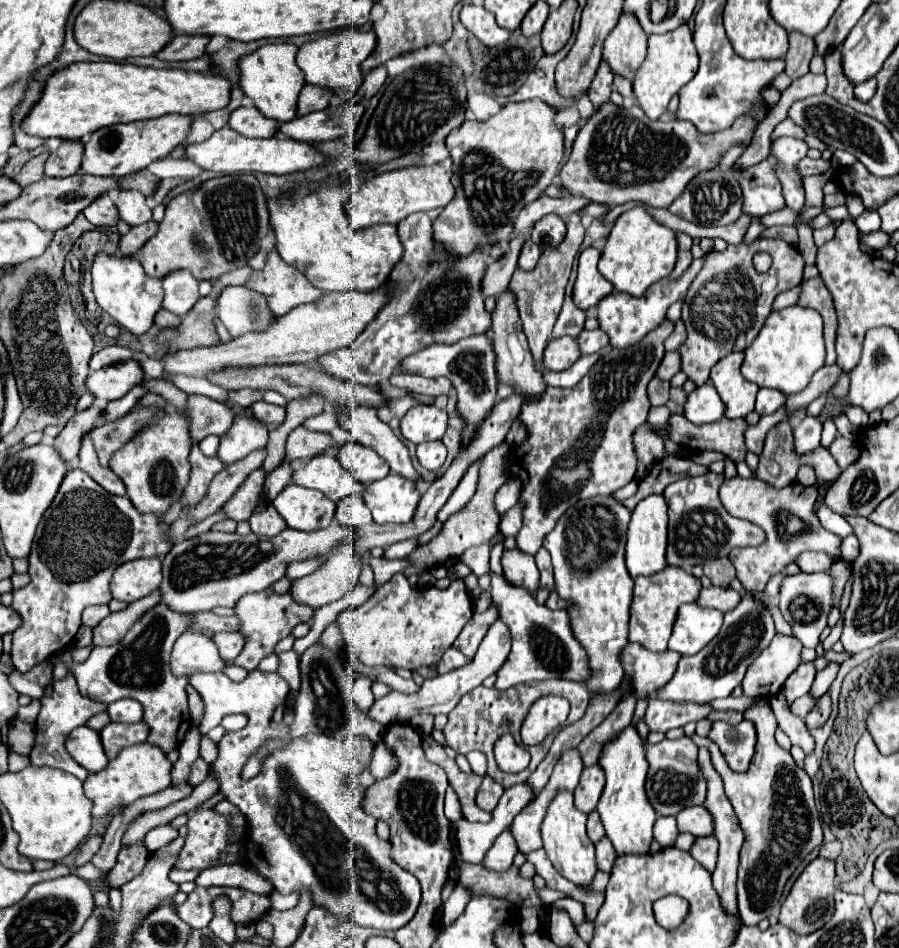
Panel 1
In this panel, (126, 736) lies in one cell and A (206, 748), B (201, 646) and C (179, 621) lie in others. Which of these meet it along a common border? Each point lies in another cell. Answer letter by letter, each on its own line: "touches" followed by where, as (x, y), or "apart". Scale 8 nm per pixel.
A: apart
B: apart
C: touches (148, 728)

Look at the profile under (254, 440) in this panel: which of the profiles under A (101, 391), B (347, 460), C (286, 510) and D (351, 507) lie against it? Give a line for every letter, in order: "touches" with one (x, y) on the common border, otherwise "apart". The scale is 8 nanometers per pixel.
A: apart
B: apart
C: apart
D: apart

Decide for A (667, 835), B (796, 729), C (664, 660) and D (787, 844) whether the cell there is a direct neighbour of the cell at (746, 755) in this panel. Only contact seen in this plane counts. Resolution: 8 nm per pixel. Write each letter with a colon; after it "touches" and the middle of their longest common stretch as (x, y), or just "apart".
A: apart
B: apart
C: apart
D: touches (723, 755)

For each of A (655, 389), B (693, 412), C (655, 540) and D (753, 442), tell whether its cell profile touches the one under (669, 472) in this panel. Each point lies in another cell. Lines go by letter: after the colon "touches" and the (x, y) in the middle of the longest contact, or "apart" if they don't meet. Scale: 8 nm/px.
A: apart
B: apart
C: touches (646, 497)
D: apart

